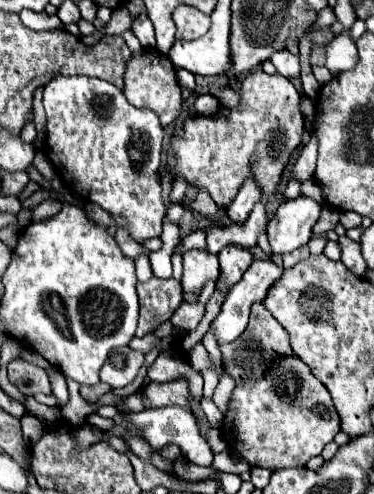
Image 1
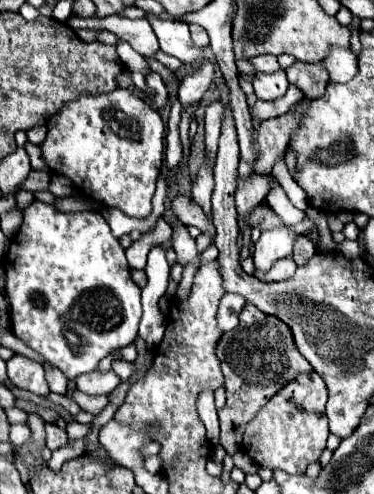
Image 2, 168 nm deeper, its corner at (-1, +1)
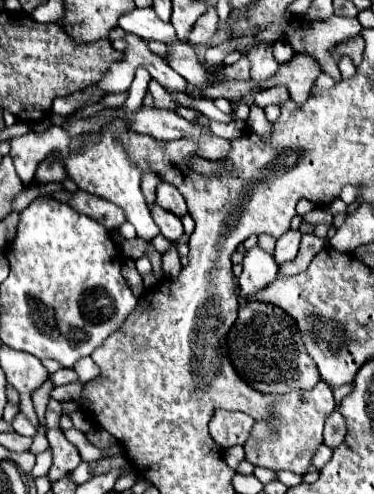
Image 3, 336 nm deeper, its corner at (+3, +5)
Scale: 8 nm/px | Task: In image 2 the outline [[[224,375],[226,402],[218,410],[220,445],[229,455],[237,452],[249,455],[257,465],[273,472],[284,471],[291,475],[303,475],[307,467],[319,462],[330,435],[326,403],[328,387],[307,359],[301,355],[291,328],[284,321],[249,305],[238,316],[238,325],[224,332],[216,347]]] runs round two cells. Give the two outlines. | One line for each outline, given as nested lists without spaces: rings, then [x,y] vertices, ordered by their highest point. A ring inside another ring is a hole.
[[[249,302],[238,316],[237,327],[224,332],[216,354],[224,375],[223,389],[226,390],[225,406],[218,410],[220,445],[232,456],[242,453],[244,431],[257,411],[297,375],[314,369],[299,352],[291,328],[281,319],[249,305]]]
[[[315,371],[302,373],[287,383],[262,409],[244,431],[242,453],[249,455],[257,465],[273,472],[284,471],[303,475],[307,467],[319,462],[330,435],[326,403],[328,387]]]

